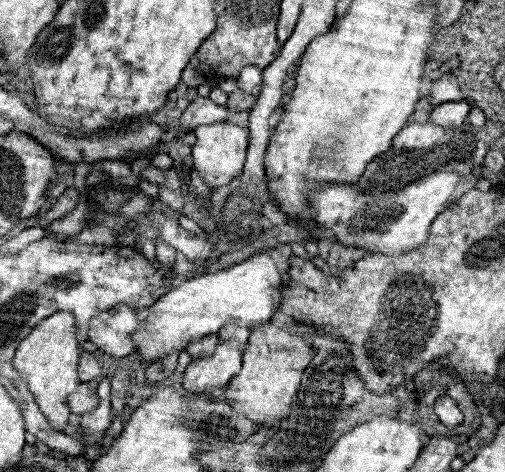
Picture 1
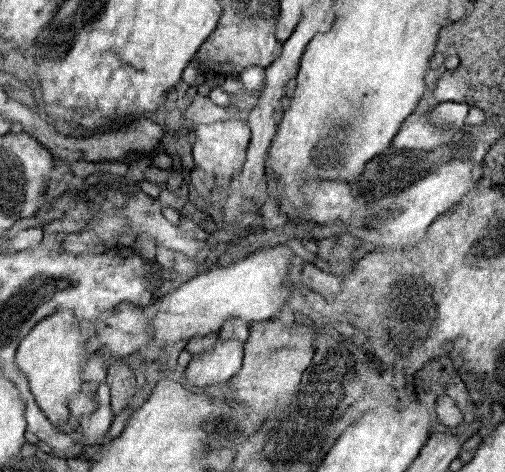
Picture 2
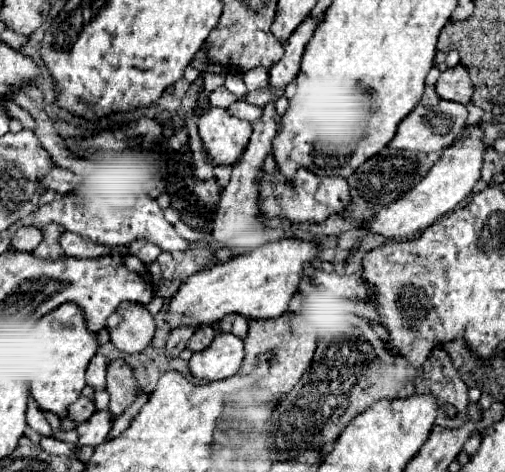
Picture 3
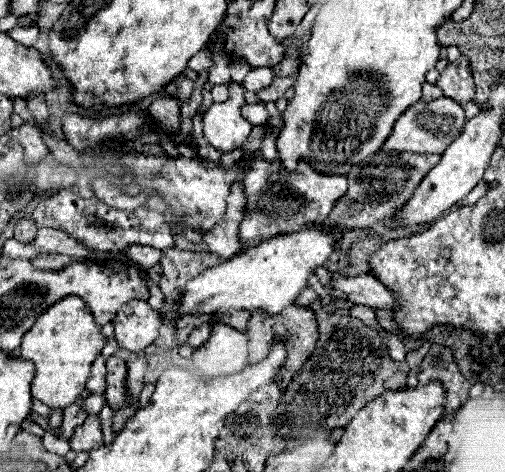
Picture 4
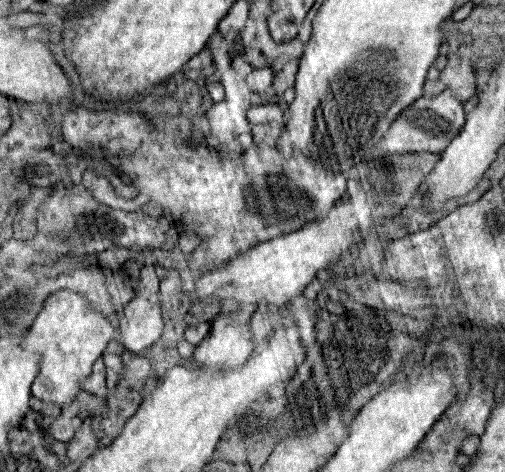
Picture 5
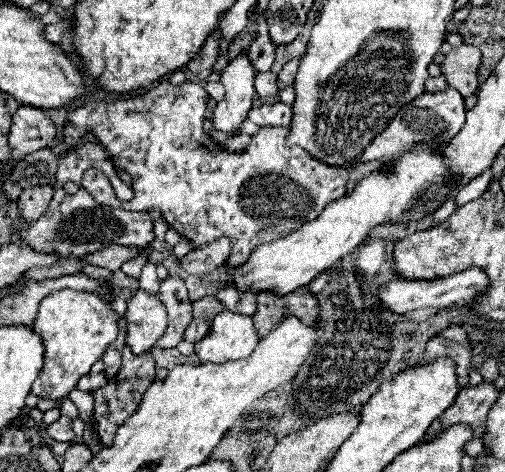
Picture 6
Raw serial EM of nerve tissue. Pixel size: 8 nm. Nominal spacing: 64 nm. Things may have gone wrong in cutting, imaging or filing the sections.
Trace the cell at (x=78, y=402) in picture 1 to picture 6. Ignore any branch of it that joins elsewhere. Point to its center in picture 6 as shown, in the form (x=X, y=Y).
(x=60, y=431)

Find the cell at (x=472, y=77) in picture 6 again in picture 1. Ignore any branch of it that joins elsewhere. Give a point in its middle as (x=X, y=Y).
(x=446, y=89)

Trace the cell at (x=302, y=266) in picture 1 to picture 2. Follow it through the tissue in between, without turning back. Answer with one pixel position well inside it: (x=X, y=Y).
(x=323, y=284)

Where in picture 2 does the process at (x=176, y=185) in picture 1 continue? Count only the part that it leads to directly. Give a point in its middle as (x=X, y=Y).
(x=169, y=198)

